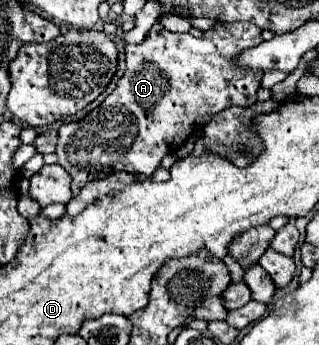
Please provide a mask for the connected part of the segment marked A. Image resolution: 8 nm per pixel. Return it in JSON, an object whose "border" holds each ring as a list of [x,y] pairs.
{"border":[[[158,21],[152,25],[148,37],[140,45],[126,45],[126,73],[120,77],[116,89],[90,113],[74,123],[66,123],[58,129],[58,165],[72,175],[72,193],[76,195],[88,181],[102,179],[114,171],[136,171],[152,175],[162,157],[182,147],[182,143],[202,131],[210,119],[230,105],[250,107],[257,102],[260,73],[240,69],[230,59],[242,49],[262,43],[260,29],[252,23],[216,23],[204,37],[196,38],[187,33],[170,33]]]}

